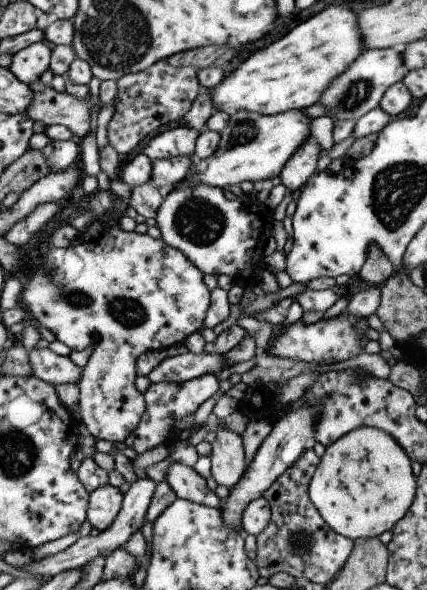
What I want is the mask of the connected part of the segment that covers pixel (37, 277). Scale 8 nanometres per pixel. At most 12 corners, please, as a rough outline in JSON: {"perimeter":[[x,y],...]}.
{"perimeter":[[116,195],[26,271],[22,308],[91,347],[80,422],[113,445],[144,412],[135,361],[183,344],[203,274],[122,231]]}

